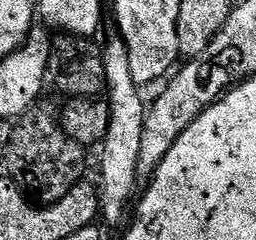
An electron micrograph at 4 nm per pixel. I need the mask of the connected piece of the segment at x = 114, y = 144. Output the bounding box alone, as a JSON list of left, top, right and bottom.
[100,37,148,223]

